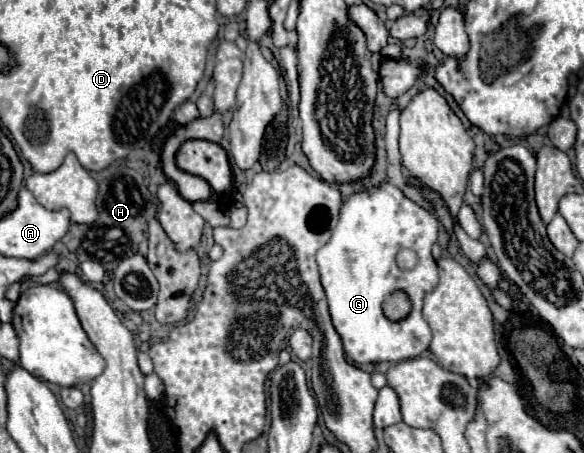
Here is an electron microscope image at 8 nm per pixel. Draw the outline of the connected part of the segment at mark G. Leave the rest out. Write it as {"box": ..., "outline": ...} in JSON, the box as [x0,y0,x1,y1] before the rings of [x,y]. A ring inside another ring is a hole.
{"box":[317,181,439,365],"outline":[[[381,181],[379,185],[375,185],[369,191],[355,191],[341,205],[339,223],[333,229],[329,243],[317,251],[317,263],[319,263],[319,271],[321,271],[321,283],[327,293],[333,325],[335,325],[337,333],[341,335],[345,355],[349,359],[353,359],[357,365],[379,363],[379,361],[397,363],[403,359],[417,357],[429,347],[431,329],[429,329],[427,321],[421,317],[421,307],[423,307],[425,291],[431,291],[437,285],[437,263],[431,257],[431,247],[437,241],[437,231],[439,231],[437,217],[429,209],[411,201],[399,187],[395,187],[389,181]],[[401,249],[413,249],[417,253],[419,261],[413,269],[397,267],[395,257]],[[395,291],[407,293],[407,297],[411,301],[411,311],[401,321],[391,321],[381,311],[385,297],[389,297]]]}

